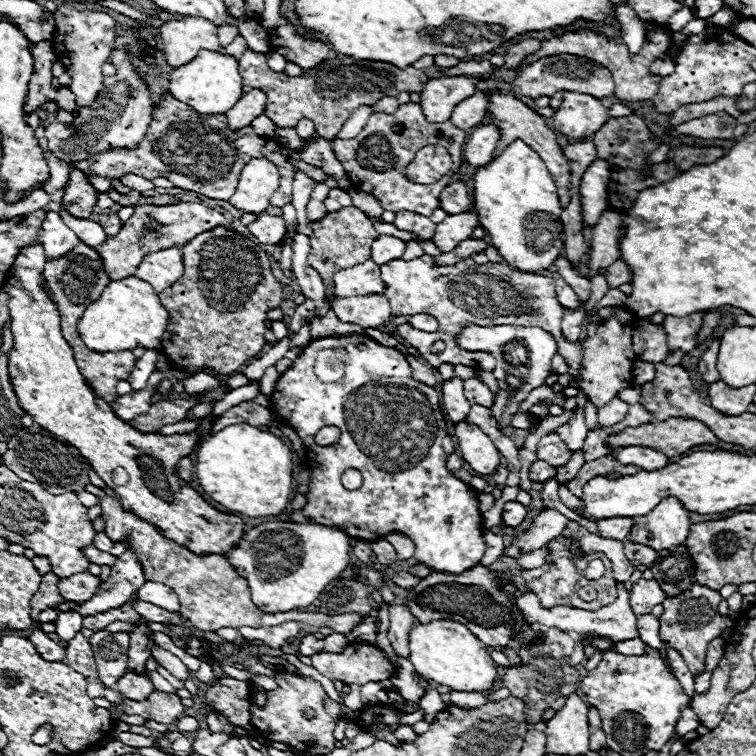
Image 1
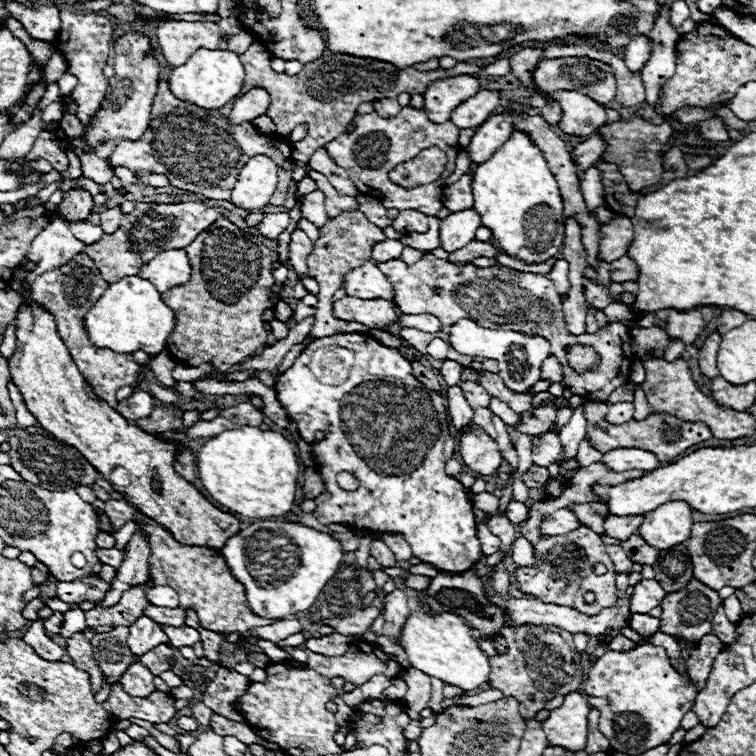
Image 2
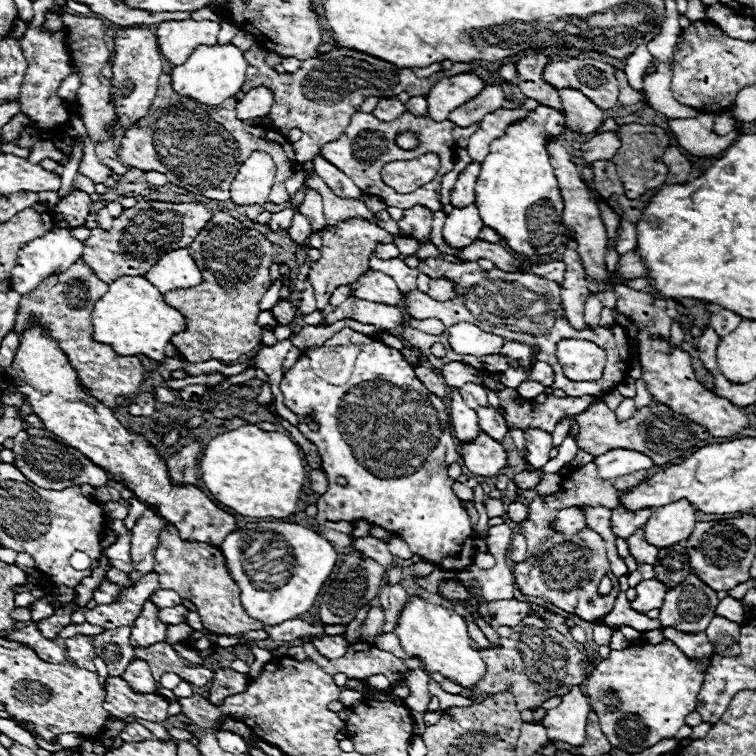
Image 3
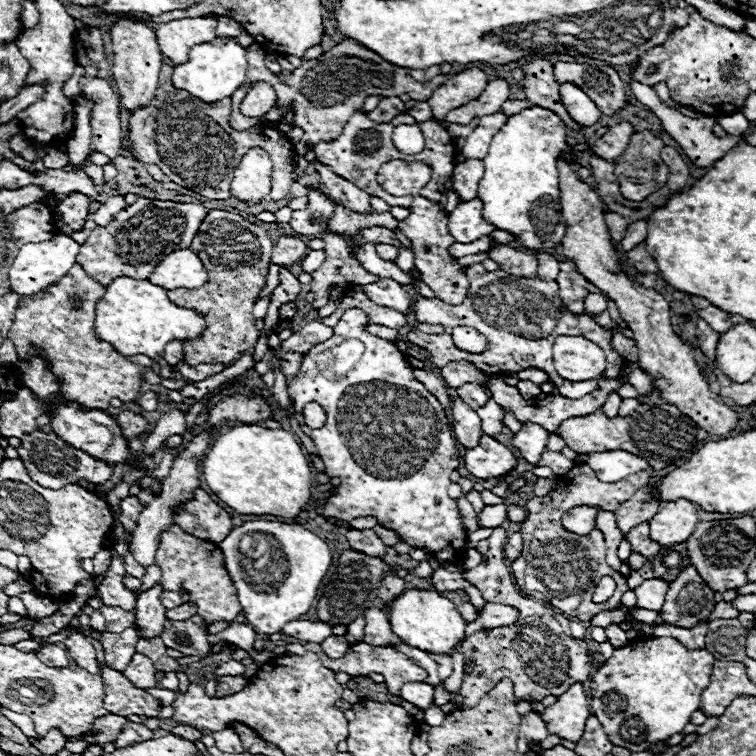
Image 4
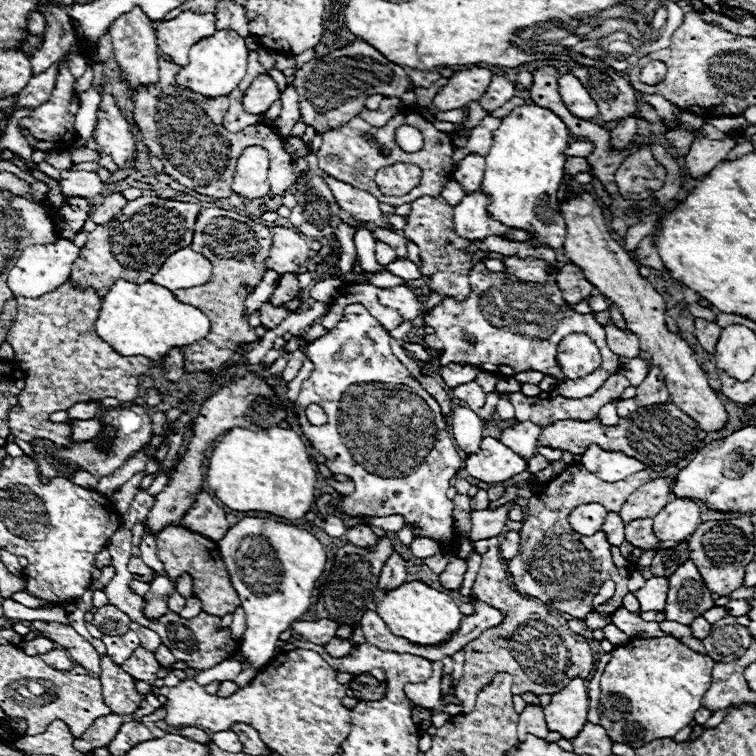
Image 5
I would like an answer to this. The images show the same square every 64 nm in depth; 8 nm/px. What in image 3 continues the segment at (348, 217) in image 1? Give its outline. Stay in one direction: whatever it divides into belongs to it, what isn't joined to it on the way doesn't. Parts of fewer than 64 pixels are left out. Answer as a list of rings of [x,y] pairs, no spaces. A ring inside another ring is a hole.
[[[350,218],[346,222],[338,222],[336,226],[326,226],[324,230],[320,230],[320,236],[322,236],[320,260],[310,266],[308,280],[314,288],[318,310],[324,310],[324,306],[328,304],[332,292],[338,286],[354,282],[368,268],[370,248],[373,249],[378,242],[390,243],[394,240],[394,236],[388,234],[386,230],[382,230],[380,226],[376,226],[374,222],[364,220],[364,218]],[[358,246],[366,246],[366,250],[360,250]]]

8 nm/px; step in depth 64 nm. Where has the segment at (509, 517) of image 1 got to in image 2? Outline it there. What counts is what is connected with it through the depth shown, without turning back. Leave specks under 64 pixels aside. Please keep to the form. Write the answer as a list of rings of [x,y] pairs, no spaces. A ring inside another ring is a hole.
[[[512,500],[512,502],[506,506],[506,518],[508,518],[512,524],[524,522],[524,520],[528,518],[528,508],[526,508],[526,504]]]

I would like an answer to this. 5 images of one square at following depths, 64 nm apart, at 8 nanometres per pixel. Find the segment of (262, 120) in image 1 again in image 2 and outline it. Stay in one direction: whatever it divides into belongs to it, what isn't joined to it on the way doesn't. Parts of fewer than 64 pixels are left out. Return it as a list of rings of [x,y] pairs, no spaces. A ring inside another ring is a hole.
[[[258,116],[258,118],[252,120],[252,124],[254,124],[260,132],[264,132],[264,134],[274,134],[274,132],[276,132],[276,126],[274,126],[274,122],[272,122],[268,116]]]

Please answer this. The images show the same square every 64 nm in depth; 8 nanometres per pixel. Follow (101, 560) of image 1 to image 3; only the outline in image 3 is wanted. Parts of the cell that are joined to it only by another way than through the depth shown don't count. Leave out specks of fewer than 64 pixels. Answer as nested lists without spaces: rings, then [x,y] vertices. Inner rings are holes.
[[[112,520],[109,527],[116,534],[116,544],[112,544],[110,548],[102,550],[102,554],[106,554],[108,562],[122,570],[122,572],[130,572],[132,564],[130,564],[130,532],[124,528],[124,521]]]

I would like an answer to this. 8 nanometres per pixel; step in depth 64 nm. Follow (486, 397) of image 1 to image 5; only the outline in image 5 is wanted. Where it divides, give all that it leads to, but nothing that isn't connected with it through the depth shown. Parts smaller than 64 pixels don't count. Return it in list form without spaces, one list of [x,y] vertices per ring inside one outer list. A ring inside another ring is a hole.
[[[466,382],[458,388],[452,390],[452,394],[464,402],[464,406],[468,406],[470,410],[478,410],[484,406],[486,402],[486,392],[476,384],[476,382]]]

